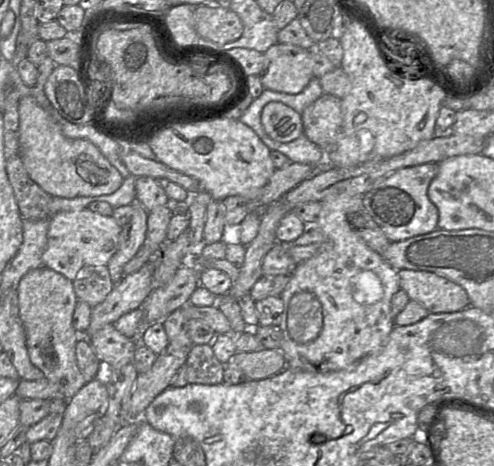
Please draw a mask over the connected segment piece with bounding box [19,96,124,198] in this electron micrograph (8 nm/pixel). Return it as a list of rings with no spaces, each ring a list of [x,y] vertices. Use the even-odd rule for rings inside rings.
[[[31,96],[19,100],[19,144],[28,175],[52,197],[108,195],[117,191],[124,181],[93,143],[86,139],[65,137],[52,115]]]

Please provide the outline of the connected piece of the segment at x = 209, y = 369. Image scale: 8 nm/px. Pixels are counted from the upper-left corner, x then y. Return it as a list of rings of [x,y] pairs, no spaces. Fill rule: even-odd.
[[[210,344],[193,345],[185,363],[187,382],[217,385],[223,383],[224,365],[218,361]]]

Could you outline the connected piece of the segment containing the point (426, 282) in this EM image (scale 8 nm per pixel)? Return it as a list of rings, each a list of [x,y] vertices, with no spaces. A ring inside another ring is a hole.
[[[423,270],[398,271],[399,286],[410,300],[418,302],[431,314],[454,313],[470,306],[465,290],[437,274]]]

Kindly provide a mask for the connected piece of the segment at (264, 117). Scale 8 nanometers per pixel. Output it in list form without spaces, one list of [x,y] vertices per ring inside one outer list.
[[[269,102],[261,111],[261,124],[276,142],[289,143],[303,134],[301,114],[282,102]]]

